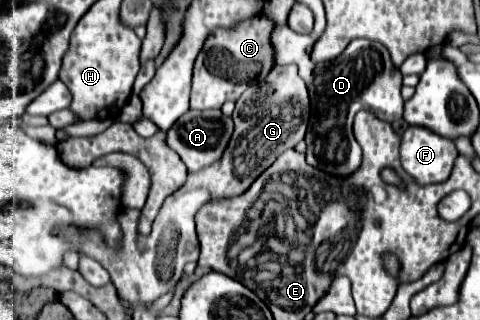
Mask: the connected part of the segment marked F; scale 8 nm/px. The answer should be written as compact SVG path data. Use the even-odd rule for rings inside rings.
M408 126L402 134L402 168L420 184L444 182L454 166L458 151L454 143L428 128Z

